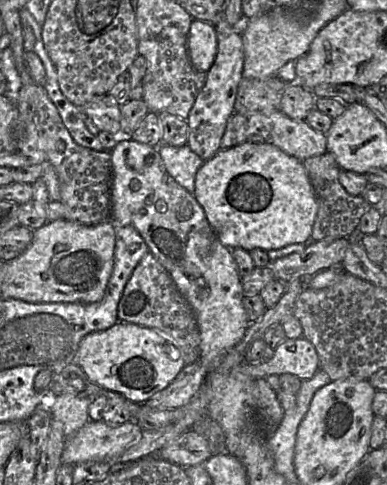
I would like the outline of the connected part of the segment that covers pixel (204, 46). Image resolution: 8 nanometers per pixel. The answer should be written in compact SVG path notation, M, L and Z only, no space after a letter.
M192 19L188 33L188 53L195 70L207 72L217 54L217 36L214 25Z

